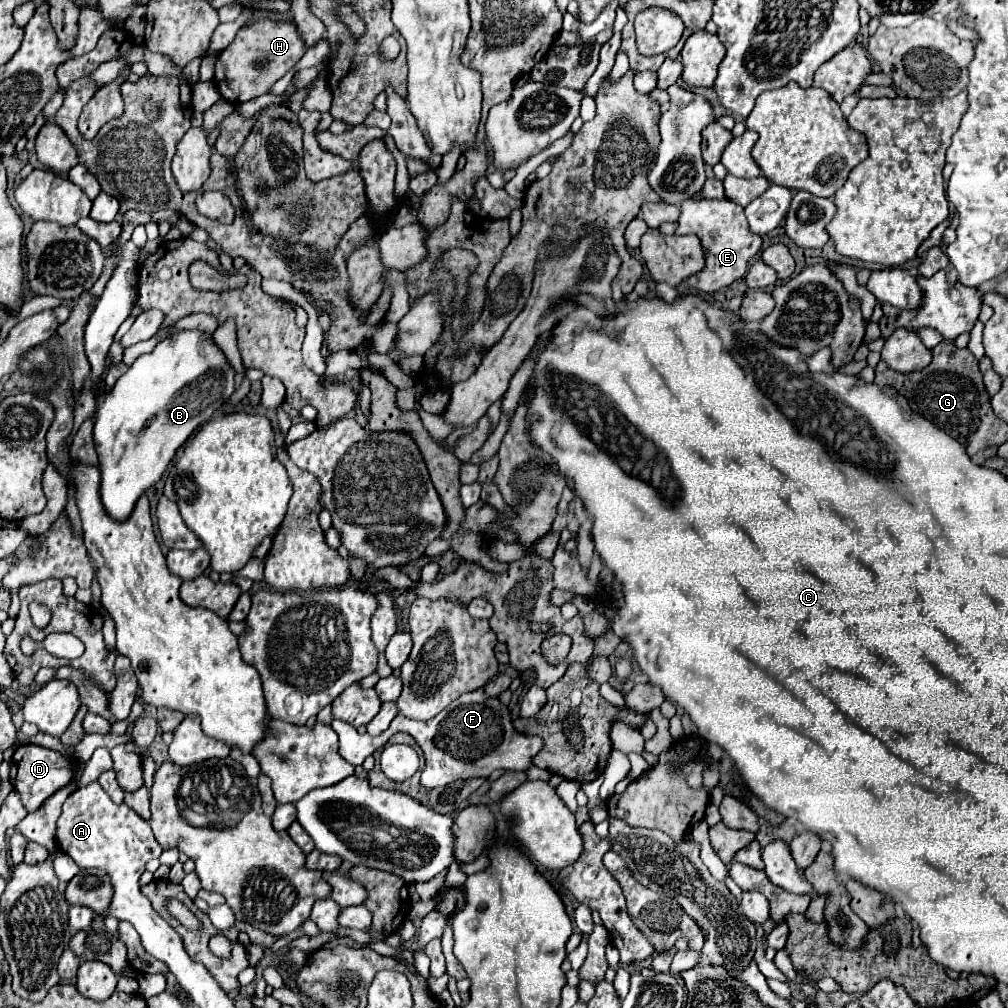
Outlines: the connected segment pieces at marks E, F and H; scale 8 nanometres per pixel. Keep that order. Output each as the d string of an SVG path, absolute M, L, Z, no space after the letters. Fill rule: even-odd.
M686 199L682 203L682 215L678 219L676 233L678 235L694 233L702 237L700 241L706 249L706 265L702 271L688 277L688 283L690 287L704 293L718 291L722 287L732 285L736 279L744 277L748 269L748 261L760 251L760 245L762 245L762 237L748 229L744 209L740 205L734 205L730 199L700 199L700 201Z
M482 689L464 693L460 699L450 703L444 711L440 711L430 721L414 721L404 715L396 715L390 727L378 735L360 735L350 723L332 721L332 729L340 737L340 753L352 765L362 765L362 761L372 755L378 747L386 745L386 741L398 733L410 733L426 757L426 767L422 771L420 783L424 787L440 787L454 783L458 779L472 779L472 777L488 777L496 769L510 769L510 771L526 771L530 767L532 757L542 749L542 741L534 735L522 735L512 727L510 711L498 699L486 697Z
M263 19L252 23L250 27L242 27L236 39L218 55L218 67L222 67L224 79L216 79L216 81L226 83L228 89L228 91L220 91L220 95L230 103L250 101L258 95L264 95L284 73L288 73L302 59L304 53L306 53L306 45L298 35L295 23L276 23L270 19ZM258 57L266 65L264 71L254 69Z

